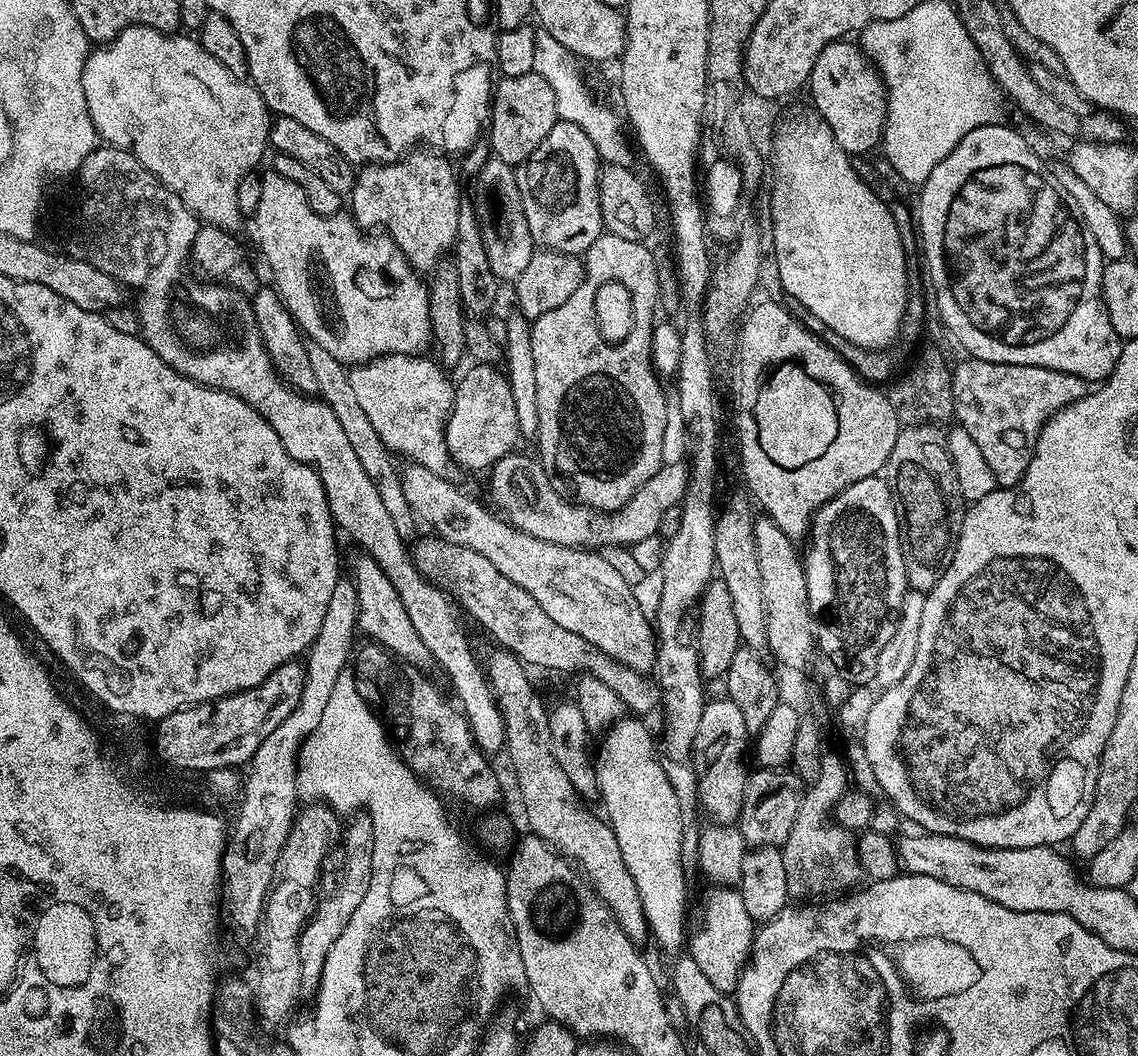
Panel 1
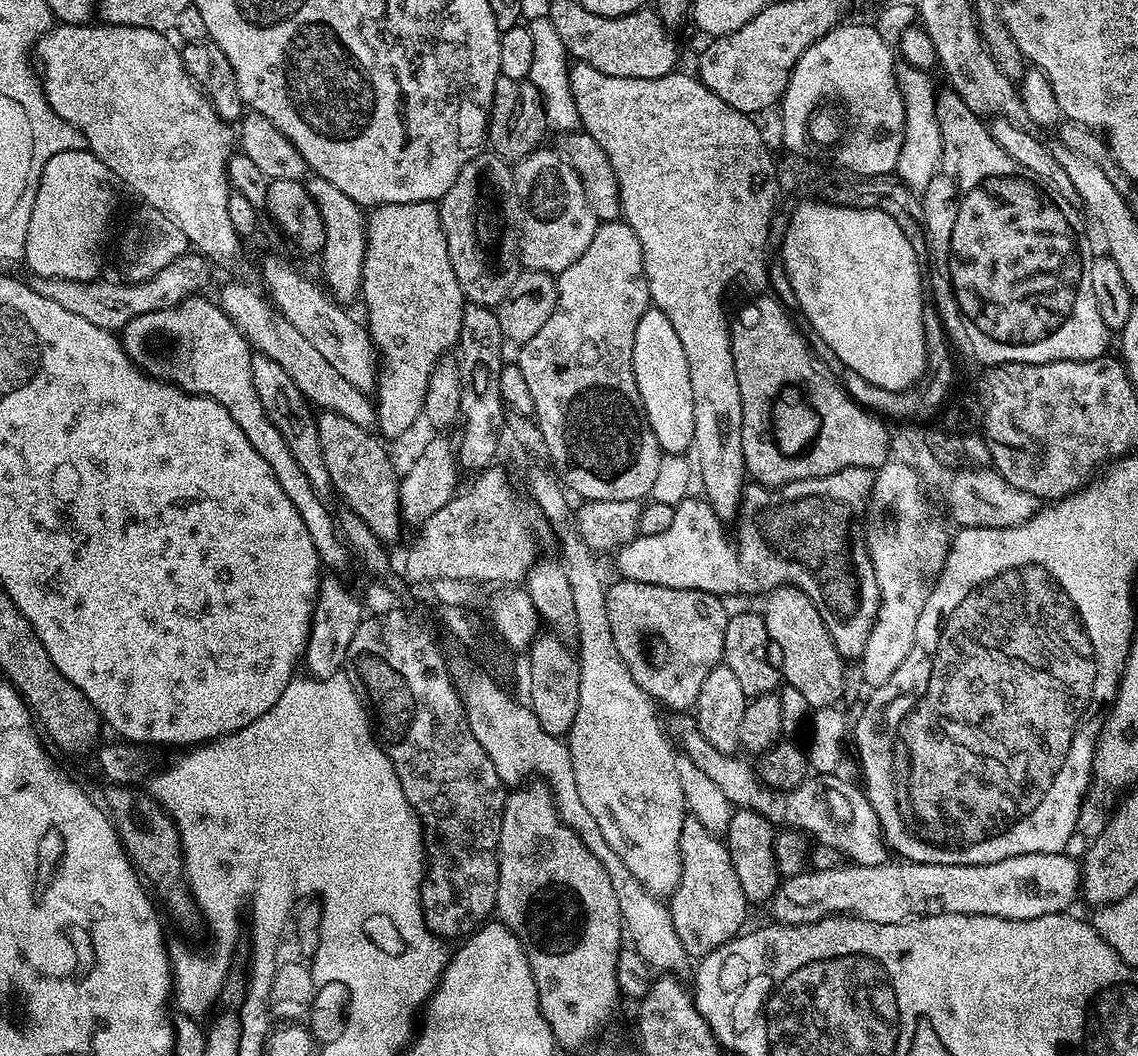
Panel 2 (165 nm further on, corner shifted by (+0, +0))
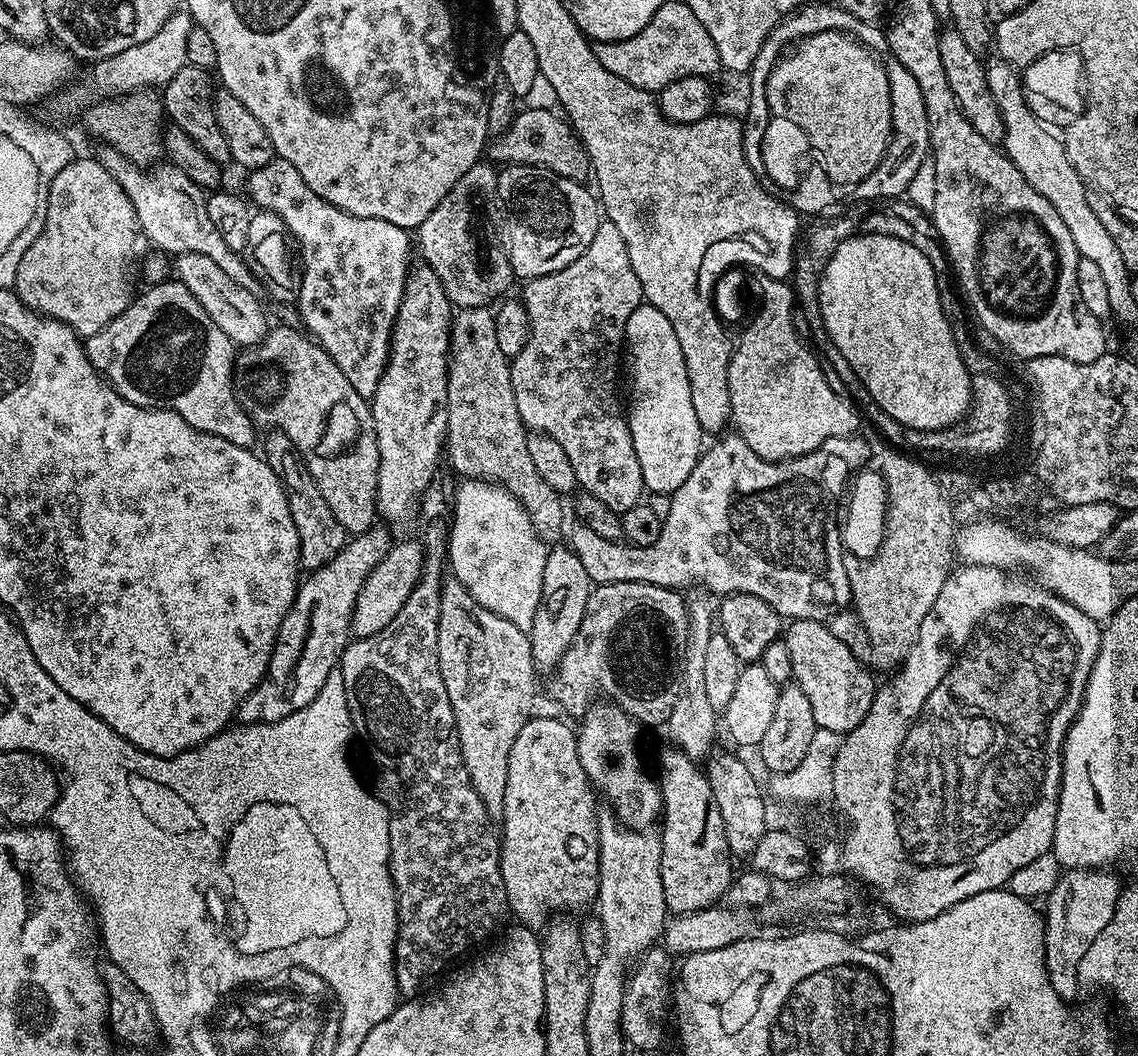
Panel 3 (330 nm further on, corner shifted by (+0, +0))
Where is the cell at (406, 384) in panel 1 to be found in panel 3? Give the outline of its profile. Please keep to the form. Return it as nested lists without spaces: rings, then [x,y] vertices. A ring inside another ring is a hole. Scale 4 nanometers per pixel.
[[[107,146],[101,149],[98,153],[100,164],[106,166],[114,178],[118,178],[118,186],[122,186],[130,202],[134,202],[138,222],[153,249],[165,254],[206,254],[206,258],[210,258],[210,262],[218,262],[218,266],[222,266],[222,270],[226,270],[226,274],[238,282],[238,286],[255,293],[261,291],[262,285],[252,273],[247,259],[241,253],[230,250],[222,234],[218,234],[214,222],[210,222],[205,189],[190,182],[190,178],[186,178],[186,174],[178,171],[171,162],[160,162],[151,170],[145,170],[118,150]]]

